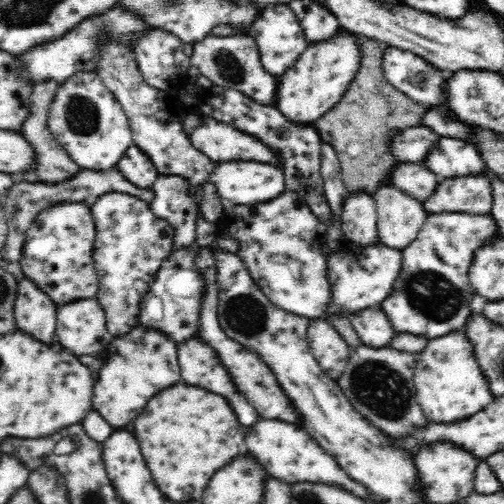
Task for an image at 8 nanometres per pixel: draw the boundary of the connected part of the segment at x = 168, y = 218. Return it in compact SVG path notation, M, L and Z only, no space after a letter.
M157 176L154 198L148 206L156 217L166 221L172 230L172 250L186 250L196 240L197 203L190 195L188 181L180 176Z

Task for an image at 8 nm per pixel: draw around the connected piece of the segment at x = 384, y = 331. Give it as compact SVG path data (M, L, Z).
M364 310L349 317L362 345L384 348L394 338L394 328L382 310Z

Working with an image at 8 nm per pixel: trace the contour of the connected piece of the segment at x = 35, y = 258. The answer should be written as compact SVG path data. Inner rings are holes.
M58 204L43 210L25 232L20 254L22 273L57 306L95 299L99 290L93 262L96 229L90 208L80 204Z

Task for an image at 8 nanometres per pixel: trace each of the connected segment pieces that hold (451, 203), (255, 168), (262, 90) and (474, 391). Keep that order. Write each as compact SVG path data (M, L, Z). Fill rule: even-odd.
M484 175L454 177L438 184L422 202L429 213L466 212L488 214L492 210L492 187Z
M220 162L209 180L214 182L225 202L235 205L272 200L285 191L282 172L262 162Z
M208 32L202 40L192 42L191 67L196 67L202 77L209 78L214 85L242 92L260 104L273 105L278 88L278 77L262 67L257 42L243 32L220 36Z
M462 332L449 333L428 342L428 348L424 348L416 364L416 396L428 420L446 424L474 416L494 400L476 364L472 343Z

